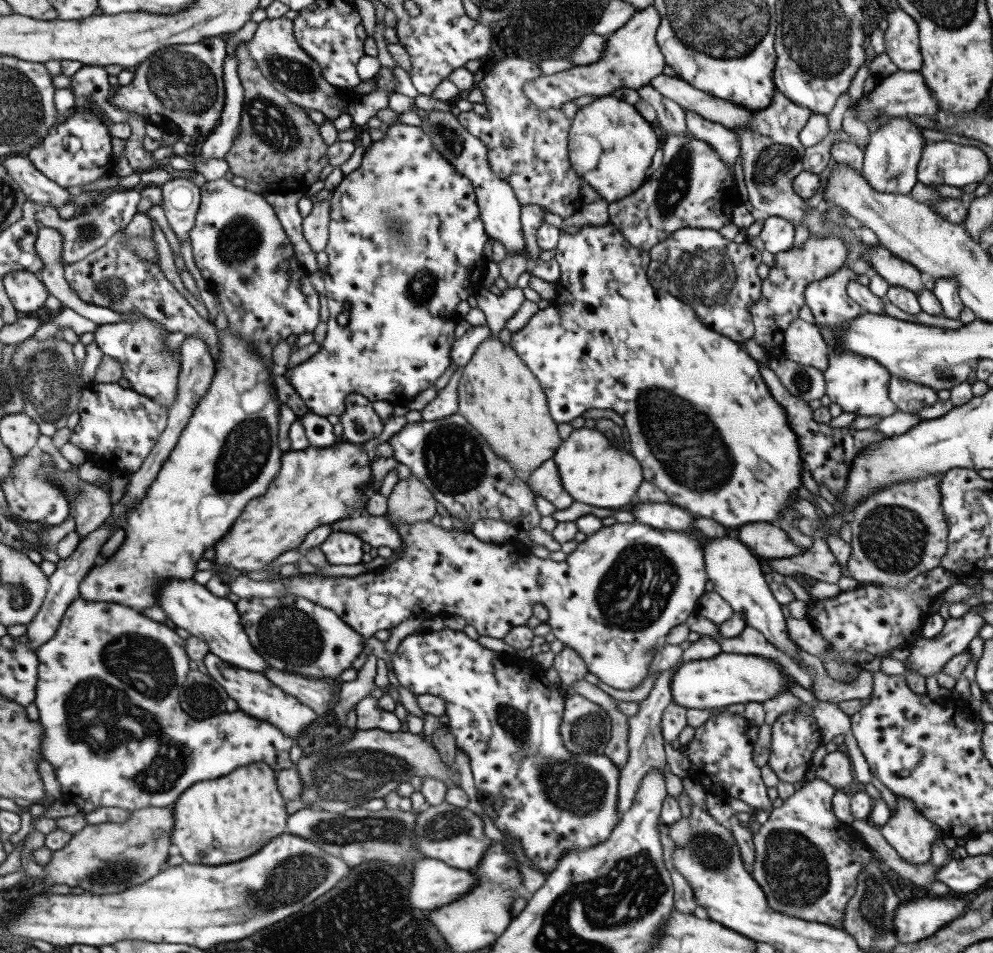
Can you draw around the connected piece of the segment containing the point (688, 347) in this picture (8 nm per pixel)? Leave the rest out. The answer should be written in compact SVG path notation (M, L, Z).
M611 223L603 226L566 226L560 229L556 255L561 274L555 284L557 297L551 304L530 318L530 322L512 333L509 345L528 365L540 381L547 398L550 414L556 425L570 423L587 410L600 408L611 410L630 432L630 453L644 468L644 480L666 492L669 502L690 511L693 515L704 516L722 524L724 527L740 528L752 522L778 524L782 510L790 507L798 498L797 491L802 486L802 473L805 468L800 456L800 444L792 433L786 410L774 400L768 385L760 374L759 364L748 355L742 344L706 327L696 312L684 301L669 293L655 290L647 276L651 258L649 251L636 248L626 240L620 230Z

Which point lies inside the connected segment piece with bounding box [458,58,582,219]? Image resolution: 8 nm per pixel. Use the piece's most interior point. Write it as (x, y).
(537, 166)

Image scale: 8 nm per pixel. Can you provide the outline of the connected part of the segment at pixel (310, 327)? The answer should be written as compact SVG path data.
M227 174L207 181L200 191L199 210L189 233L194 264L226 314L228 329L246 339L270 365L278 400L290 406L295 416L304 416L308 407L273 365L272 350L288 336L313 333L322 324L320 296L308 279L310 272L296 258L276 212L263 195L234 186Z

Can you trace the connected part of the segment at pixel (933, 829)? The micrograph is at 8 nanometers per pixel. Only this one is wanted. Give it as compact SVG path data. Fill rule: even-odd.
M896 795L897 805L886 824L879 828L882 836L908 864L926 864L940 828L924 818L912 800Z

